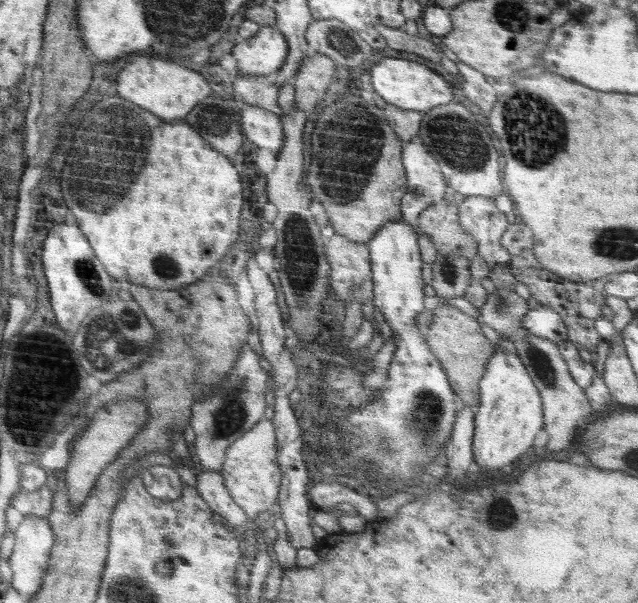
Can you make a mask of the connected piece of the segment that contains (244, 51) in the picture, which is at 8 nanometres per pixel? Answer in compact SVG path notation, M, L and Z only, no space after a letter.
M262 26L252 37L238 42L233 47L232 56L241 75L274 75L286 62L289 47L286 35L283 35L277 27Z

